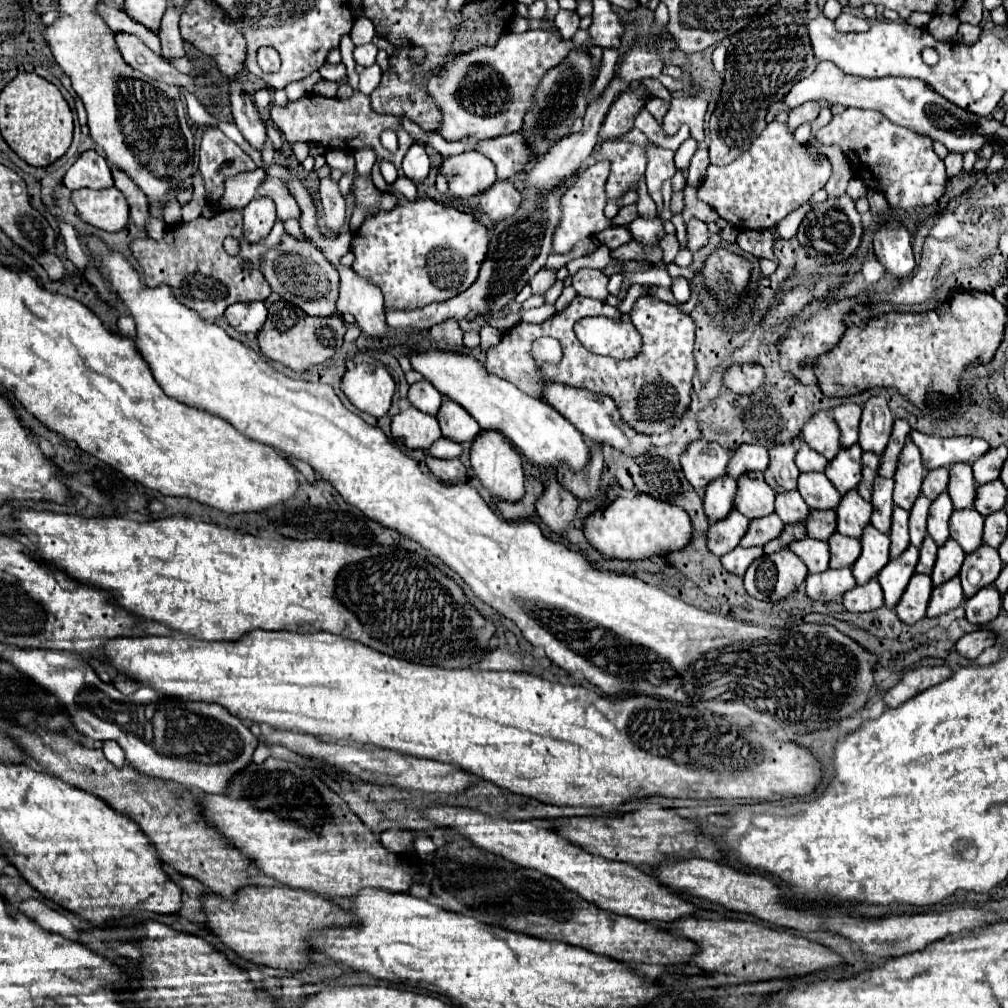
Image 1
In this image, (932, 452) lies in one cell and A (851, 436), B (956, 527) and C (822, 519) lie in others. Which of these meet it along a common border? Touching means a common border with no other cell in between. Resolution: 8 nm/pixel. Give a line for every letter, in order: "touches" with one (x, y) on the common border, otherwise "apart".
A: apart
B: apart
C: apart

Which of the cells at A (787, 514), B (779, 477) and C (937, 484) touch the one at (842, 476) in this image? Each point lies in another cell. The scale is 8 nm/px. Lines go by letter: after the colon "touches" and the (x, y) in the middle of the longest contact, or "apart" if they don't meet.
A: apart
B: apart
C: apart

